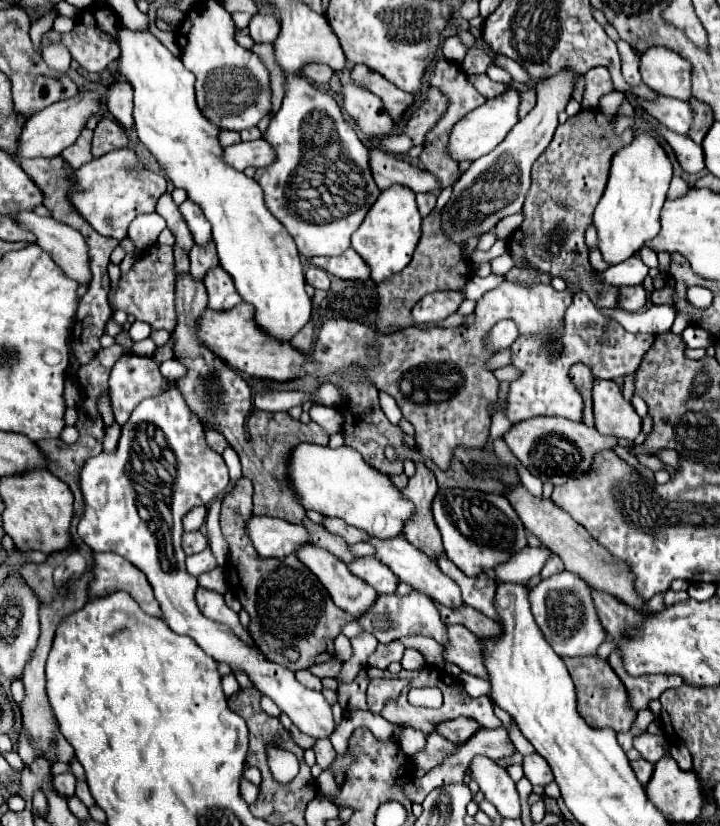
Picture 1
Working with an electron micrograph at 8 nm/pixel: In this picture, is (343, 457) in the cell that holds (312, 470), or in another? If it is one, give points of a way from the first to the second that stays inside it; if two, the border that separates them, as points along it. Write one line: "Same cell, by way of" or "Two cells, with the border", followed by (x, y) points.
Same cell, by way of (327, 461)

